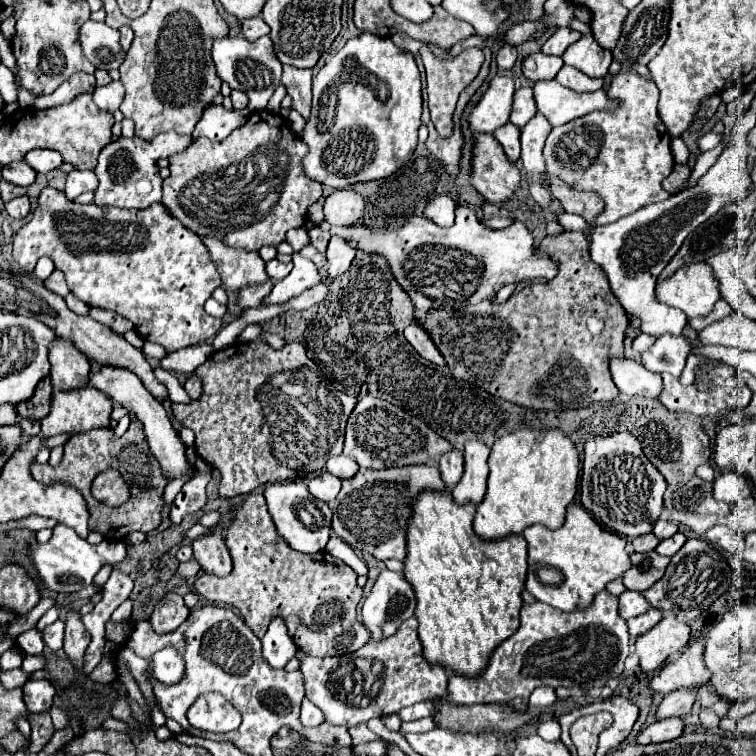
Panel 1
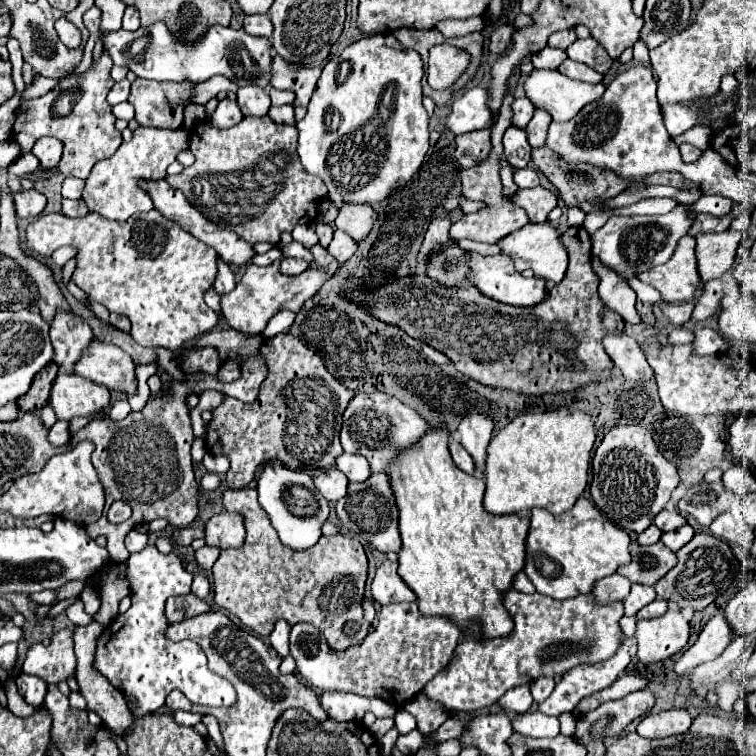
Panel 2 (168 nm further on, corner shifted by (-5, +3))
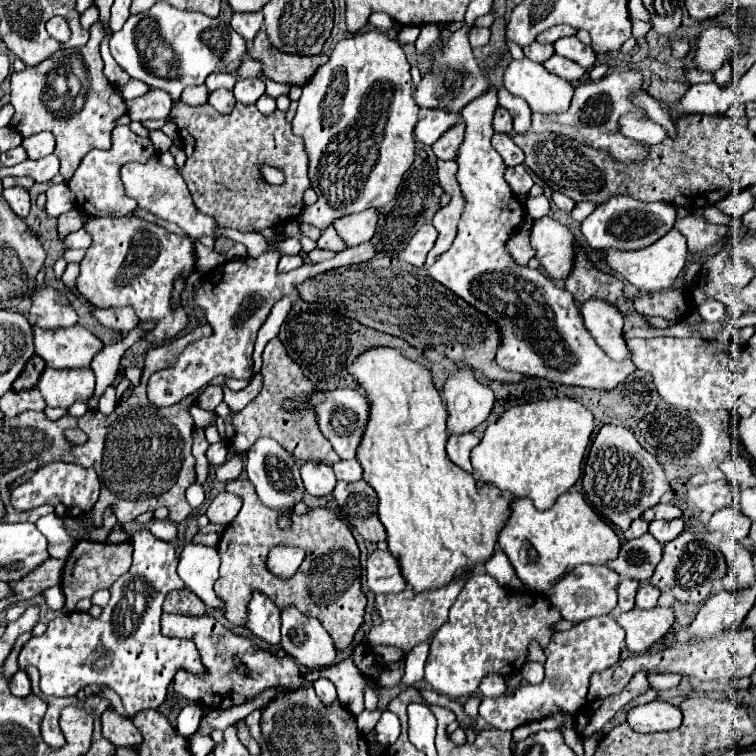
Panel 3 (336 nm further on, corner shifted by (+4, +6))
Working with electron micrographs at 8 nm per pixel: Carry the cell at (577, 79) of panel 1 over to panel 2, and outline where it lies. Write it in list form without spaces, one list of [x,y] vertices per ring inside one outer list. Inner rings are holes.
[[[565,59],[557,71],[561,71],[563,75],[571,77],[571,79],[579,79],[579,81],[587,81],[587,83],[599,83],[603,79],[601,73],[597,73],[595,69],[583,65],[583,63],[577,63],[577,61],[571,61],[571,59]]]

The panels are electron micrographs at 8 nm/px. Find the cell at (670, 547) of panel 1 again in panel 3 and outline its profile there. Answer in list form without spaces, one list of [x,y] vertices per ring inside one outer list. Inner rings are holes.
[[[678,518],[678,520],[672,520],[672,522],[666,522],[666,520],[660,520],[660,522],[650,522],[650,534],[660,542],[660,544],[666,544],[670,540],[674,540],[684,528],[684,522]]]

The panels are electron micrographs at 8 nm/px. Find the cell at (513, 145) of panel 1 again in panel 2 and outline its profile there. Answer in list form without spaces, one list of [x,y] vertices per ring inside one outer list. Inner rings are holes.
[[[509,127],[505,131],[503,137],[503,145],[505,145],[505,159],[513,169],[519,167],[527,167],[529,163],[529,155],[531,155],[531,147],[527,143],[525,131],[517,129],[517,127]]]

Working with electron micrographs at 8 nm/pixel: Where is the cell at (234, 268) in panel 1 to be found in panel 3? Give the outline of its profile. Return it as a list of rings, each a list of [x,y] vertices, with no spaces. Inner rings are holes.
[[[152,156],[152,160],[148,160],[148,164],[140,164],[140,162],[124,164],[120,168],[120,176],[122,176],[122,182],[124,182],[126,194],[130,198],[134,198],[140,208],[152,212],[154,216],[158,216],[166,222],[178,224],[194,240],[198,240],[202,236],[220,238],[220,236],[216,236],[216,220],[212,216],[198,212],[198,208],[192,204],[192,196],[190,196],[190,192],[184,184],[182,176],[178,174],[178,170],[162,166],[158,156]]]

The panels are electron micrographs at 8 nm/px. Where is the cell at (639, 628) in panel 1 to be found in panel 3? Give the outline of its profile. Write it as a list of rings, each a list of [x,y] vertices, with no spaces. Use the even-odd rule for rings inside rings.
[[[642,584],[636,596],[636,608],[648,610],[648,608],[656,608],[656,600],[660,596],[660,590],[654,588],[652,584]]]

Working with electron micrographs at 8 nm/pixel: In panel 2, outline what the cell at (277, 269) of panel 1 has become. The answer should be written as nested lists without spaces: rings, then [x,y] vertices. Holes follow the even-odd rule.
[[[283,259],[283,261],[281,261],[281,271],[283,271],[285,275],[299,275],[299,273],[303,273],[307,267],[309,267],[309,263],[303,261],[303,259]]]

